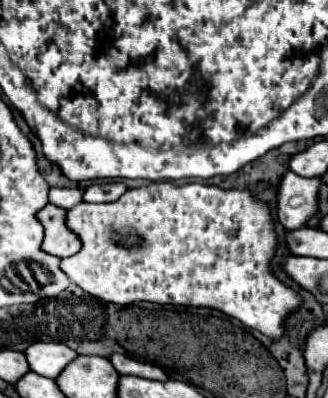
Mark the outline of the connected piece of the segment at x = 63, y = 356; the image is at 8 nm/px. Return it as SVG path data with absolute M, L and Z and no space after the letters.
M34 342L24 352L28 366L32 372L56 378L68 364L68 360L74 360L76 354L62 342Z

